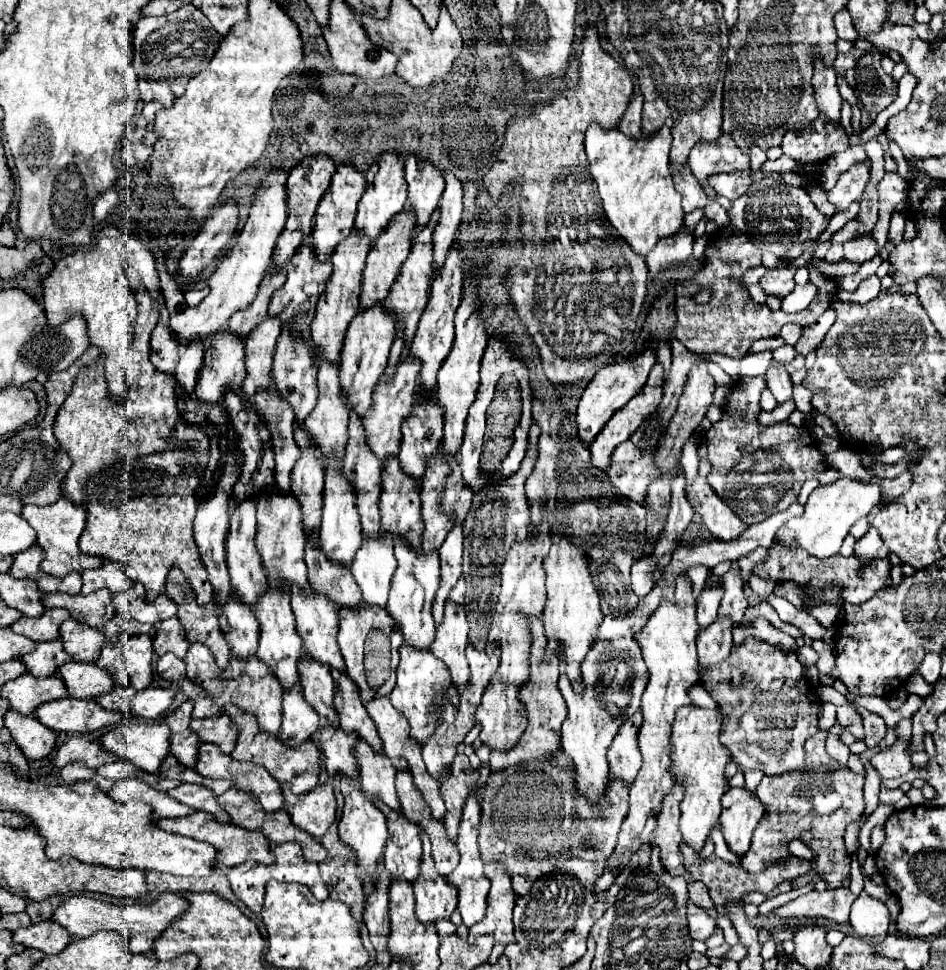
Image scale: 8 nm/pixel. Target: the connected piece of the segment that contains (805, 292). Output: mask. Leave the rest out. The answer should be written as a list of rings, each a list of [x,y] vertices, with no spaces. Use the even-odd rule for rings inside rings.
[[[812,282],[806,284],[796,284],[796,288],[782,298],[782,304],[800,304],[800,302],[810,302],[812,296],[818,292],[818,288]]]

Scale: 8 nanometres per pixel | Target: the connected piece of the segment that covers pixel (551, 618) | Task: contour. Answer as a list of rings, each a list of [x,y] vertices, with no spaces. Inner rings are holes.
[[[556,536],[548,556],[544,558],[544,570],[546,570],[546,606],[542,614],[542,624],[548,638],[546,658],[560,658],[568,646],[568,656],[564,656],[566,674],[574,686],[582,686],[580,664],[588,654],[590,646],[596,642],[596,628],[604,618],[600,610],[598,592],[590,578],[588,558],[580,548],[572,546],[566,538]]]

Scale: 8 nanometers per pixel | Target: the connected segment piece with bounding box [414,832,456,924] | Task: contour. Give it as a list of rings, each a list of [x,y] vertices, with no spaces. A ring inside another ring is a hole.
[[[422,832],[424,854],[422,854],[422,868],[414,882],[414,896],[416,896],[416,916],[420,922],[438,922],[450,920],[456,908],[456,888],[452,888],[444,876],[440,876],[434,868],[432,854],[430,854],[430,840],[428,834]]]

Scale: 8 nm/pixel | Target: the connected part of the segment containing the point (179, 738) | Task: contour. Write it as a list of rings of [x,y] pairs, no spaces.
[[[180,732],[180,734],[172,734],[172,742],[170,742],[170,754],[178,760],[180,766],[184,768],[194,768],[196,764],[196,754],[198,754],[198,746],[200,746],[200,740],[194,732],[186,734]]]

